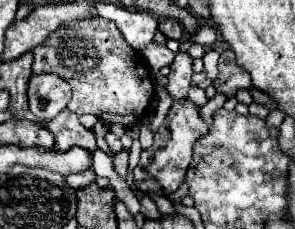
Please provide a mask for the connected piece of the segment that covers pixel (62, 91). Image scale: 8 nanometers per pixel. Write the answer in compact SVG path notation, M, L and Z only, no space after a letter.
M32 75L28 85L30 111L38 119L54 119L70 101L70 85L58 75Z

